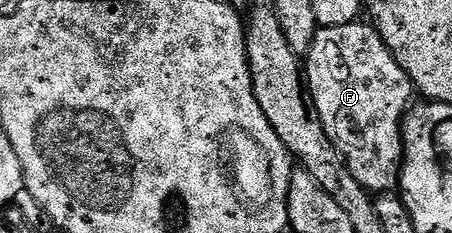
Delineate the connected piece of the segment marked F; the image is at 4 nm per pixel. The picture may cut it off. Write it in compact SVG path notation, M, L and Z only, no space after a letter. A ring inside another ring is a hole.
M355 22L348 26L319 28L318 33L314 36L310 51L305 53L304 56L304 75L312 98L316 102L320 122L324 122L324 130L331 142L338 147L338 152L341 154L342 159L345 160L348 170L352 170L352 178L356 178L356 182L360 182L360 186L364 186L367 192L371 194L386 194L398 188L398 178L402 170L402 117L410 111L412 101L415 99L413 96L416 96L416 89L414 83L408 78L406 71L400 66L400 62L396 62L392 50L388 50L388 46L380 38L380 34L375 30L373 23L362 23Z

